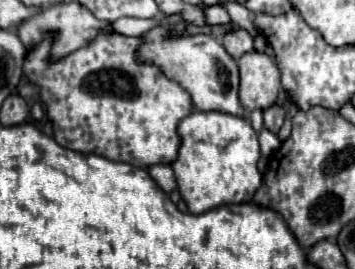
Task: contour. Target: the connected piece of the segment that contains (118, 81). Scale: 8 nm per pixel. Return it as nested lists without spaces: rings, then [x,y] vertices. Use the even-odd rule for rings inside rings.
[[[47,32],[45,38],[27,52],[23,60],[23,74],[29,82],[41,88],[41,102],[47,108],[47,118],[53,124],[57,144],[81,154],[97,154],[109,160],[127,162],[137,168],[175,162],[181,148],[179,122],[193,112],[193,102],[189,92],[185,92],[185,88],[181,88],[177,82],[169,80],[161,68],[137,58],[143,38],[101,32],[95,36],[95,40],[59,60],[51,58],[53,38],[55,36]]]

